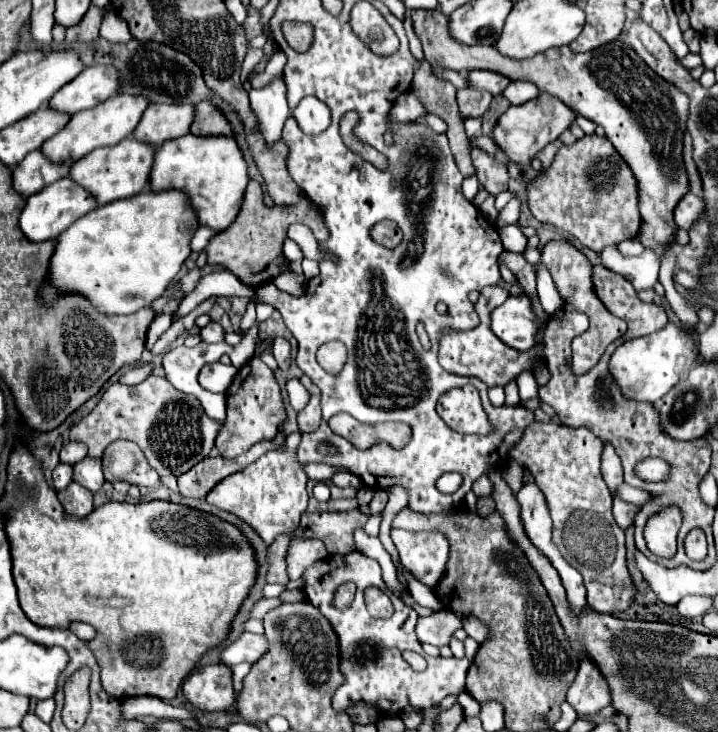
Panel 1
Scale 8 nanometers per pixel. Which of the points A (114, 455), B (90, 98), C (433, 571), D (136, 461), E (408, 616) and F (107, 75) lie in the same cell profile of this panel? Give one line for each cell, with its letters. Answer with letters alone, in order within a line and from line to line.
A D
B F
C
E

